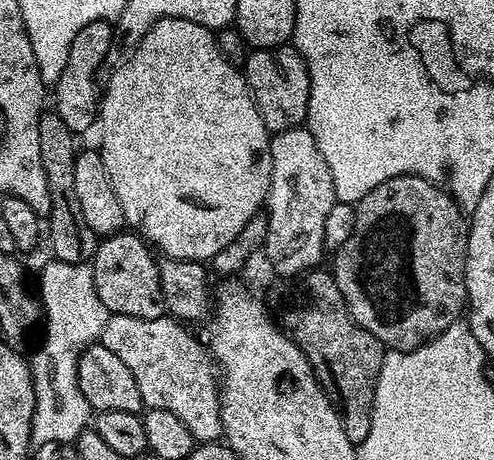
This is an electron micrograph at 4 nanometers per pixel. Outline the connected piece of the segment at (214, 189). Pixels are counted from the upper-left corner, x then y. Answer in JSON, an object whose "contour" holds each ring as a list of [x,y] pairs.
{"contour":[[[166,17],[157,23],[141,39],[136,49],[126,54],[122,65],[116,65],[110,70],[111,78],[101,93],[99,103],[98,128],[103,128],[103,145],[101,152],[105,171],[109,171],[109,183],[113,183],[113,195],[121,203],[124,222],[144,241],[150,243],[163,257],[185,259],[186,261],[210,262],[241,231],[247,223],[254,219],[264,208],[267,192],[271,186],[271,138],[265,123],[257,111],[255,101],[251,97],[251,90],[247,88],[247,79],[236,66],[228,61],[227,56],[219,50],[216,34],[206,29],[201,23],[193,23],[189,19],[180,17]]]}

